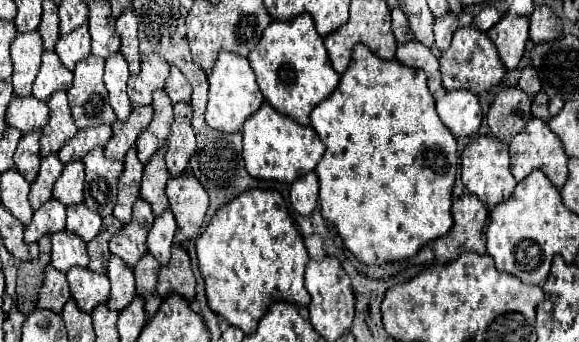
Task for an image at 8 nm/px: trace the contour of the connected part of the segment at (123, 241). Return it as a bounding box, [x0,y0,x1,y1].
[109,199,155,269]

